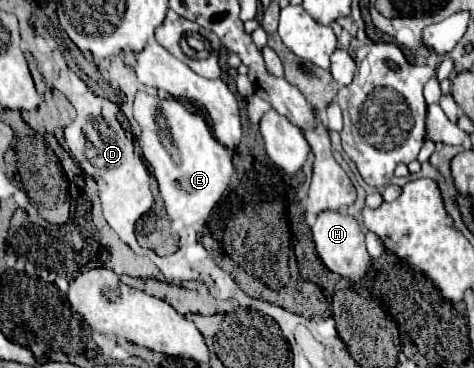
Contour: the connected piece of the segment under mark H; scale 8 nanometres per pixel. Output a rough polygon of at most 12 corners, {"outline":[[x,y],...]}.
{"outline":[[341,212],[317,216],[311,232],[331,272],[363,282],[373,264],[365,234]]}

